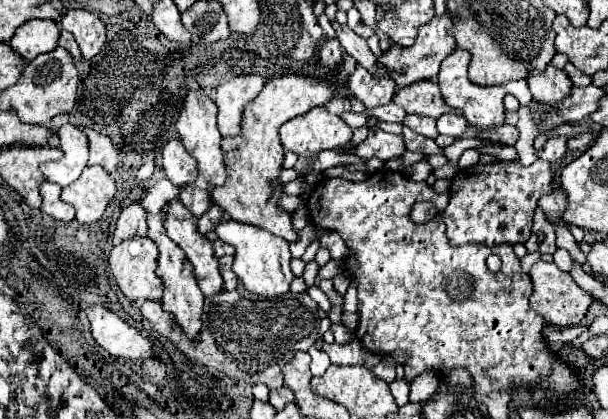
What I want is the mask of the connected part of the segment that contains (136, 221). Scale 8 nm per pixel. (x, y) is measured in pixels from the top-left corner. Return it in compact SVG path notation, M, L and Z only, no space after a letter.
M134 202L130 206L126 206L116 222L116 238L126 240L132 236L146 236L148 226L146 226L146 210Z

